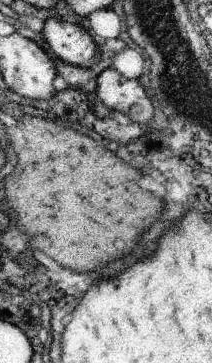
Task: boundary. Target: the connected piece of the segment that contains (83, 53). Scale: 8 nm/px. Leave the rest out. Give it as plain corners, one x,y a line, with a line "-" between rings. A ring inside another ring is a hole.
49,17
43,23
41,35
51,49
51,57
63,61
65,65
69,63
87,69
99,61
99,57
95,57
95,43
87,35
87,31
83,31
83,27
75,23

